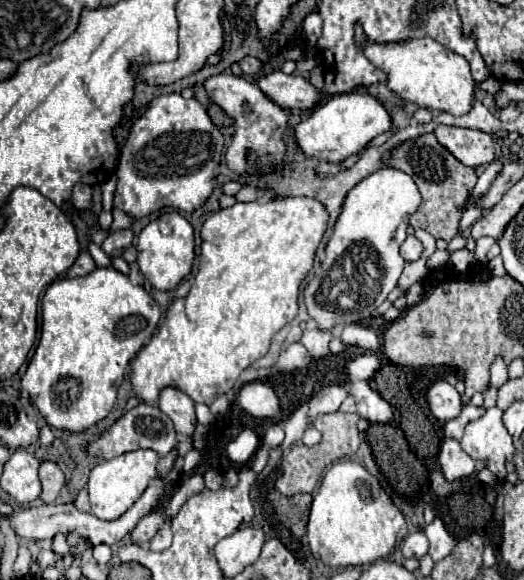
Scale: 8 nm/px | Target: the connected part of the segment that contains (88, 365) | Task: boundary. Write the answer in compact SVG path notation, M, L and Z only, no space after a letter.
M97 268L81 278L55 280L41 300L41 310L43 322L39 346L21 378L21 390L29 394L31 404L51 428L83 432L111 412L117 400L117 390L125 378L125 370L133 356L153 336L161 310L141 286L131 284L129 276L115 268Z

